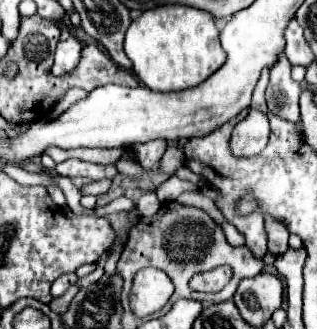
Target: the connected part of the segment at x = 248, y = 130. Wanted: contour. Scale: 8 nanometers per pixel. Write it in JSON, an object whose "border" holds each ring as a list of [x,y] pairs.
{"border":[[[249,109],[247,117],[241,119],[231,137],[231,151],[237,157],[253,157],[261,153],[269,139],[269,121],[261,111]]]}

